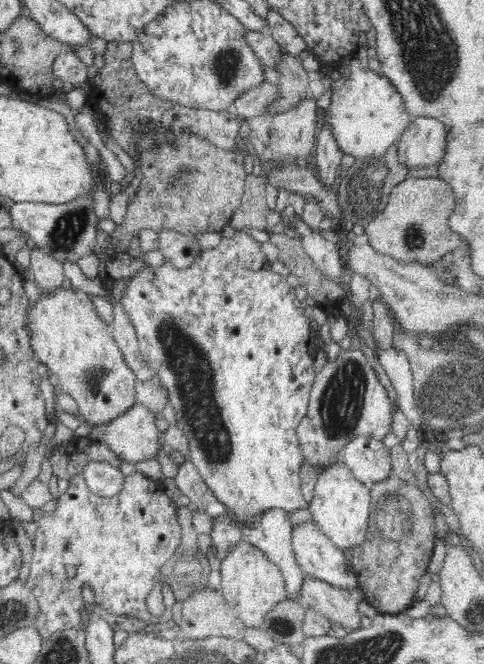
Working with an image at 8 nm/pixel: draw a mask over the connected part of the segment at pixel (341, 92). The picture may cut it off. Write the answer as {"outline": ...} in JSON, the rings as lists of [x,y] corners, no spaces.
{"outline":[[[358,48],[354,52],[350,76],[339,90],[332,89],[330,106],[320,114],[320,121],[323,124],[330,122],[336,143],[343,154],[352,155],[356,160],[366,158],[372,164],[379,163],[391,146],[398,143],[413,116],[406,111],[404,97],[392,85],[392,81],[384,73],[369,69],[364,51],[363,48]]]}

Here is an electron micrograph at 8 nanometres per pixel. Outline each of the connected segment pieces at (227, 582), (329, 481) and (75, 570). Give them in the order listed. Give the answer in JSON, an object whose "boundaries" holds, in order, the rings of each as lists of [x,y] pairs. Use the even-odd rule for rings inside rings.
{"boundaries":[[[[246,540],[232,545],[232,548],[222,553],[220,573],[220,593],[248,626],[254,626],[254,628],[262,626],[256,622],[260,622],[260,618],[274,609],[278,602],[286,599],[284,575],[278,569],[278,565],[274,564],[259,548]]],[[[332,462],[318,472],[313,499],[308,504],[310,519],[338,548],[348,553],[366,538],[371,500],[368,486],[360,482],[346,465]]],[[[139,473],[125,476],[121,491],[111,497],[94,494],[83,475],[72,476],[69,487],[59,496],[56,509],[38,519],[33,540],[33,559],[26,583],[39,604],[33,626],[43,641],[60,630],[81,628],[80,610],[86,604],[81,595],[84,584],[93,588],[95,602],[108,612],[133,616],[148,623],[164,620],[161,616],[152,615],[146,607],[146,596],[154,588],[160,588],[167,606],[164,610],[165,619],[171,619],[171,605],[174,603],[172,587],[168,583],[160,583],[160,568],[180,546],[182,528],[178,521],[178,507],[180,506],[166,495],[160,482]]]]}

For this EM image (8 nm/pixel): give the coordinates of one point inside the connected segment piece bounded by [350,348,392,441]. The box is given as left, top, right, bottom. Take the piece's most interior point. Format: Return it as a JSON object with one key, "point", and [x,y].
{"point":[376,416]}

